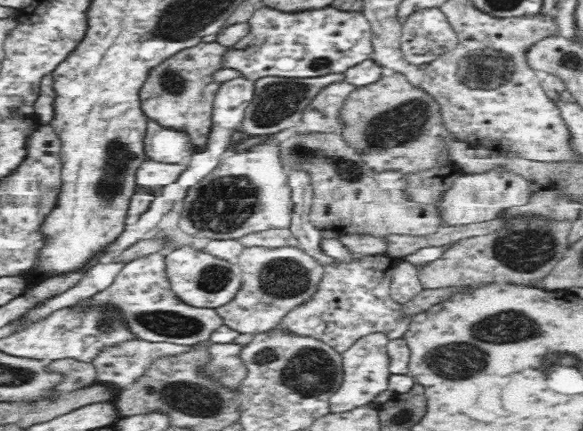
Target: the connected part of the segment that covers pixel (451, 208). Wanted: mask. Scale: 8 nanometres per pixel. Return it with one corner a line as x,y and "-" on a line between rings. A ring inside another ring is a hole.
490,170
486,174
466,174
458,176
454,186
444,194
443,206
439,209
446,226
463,226
478,222
492,221
507,208
522,206
529,201
531,184
523,176

